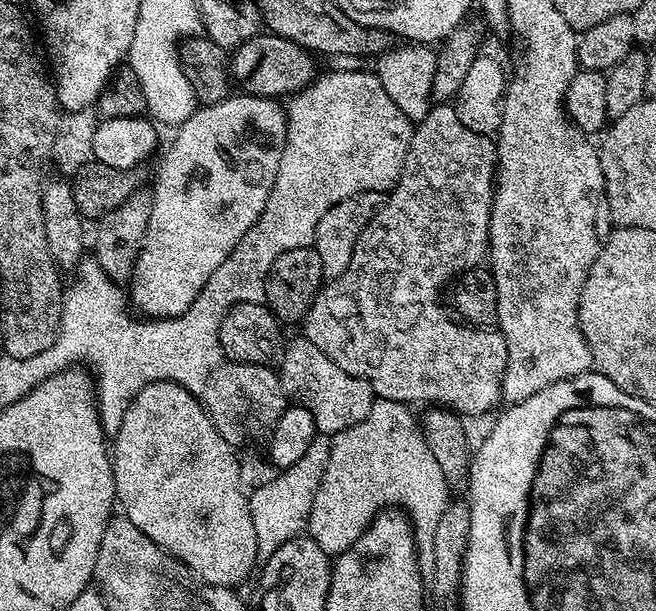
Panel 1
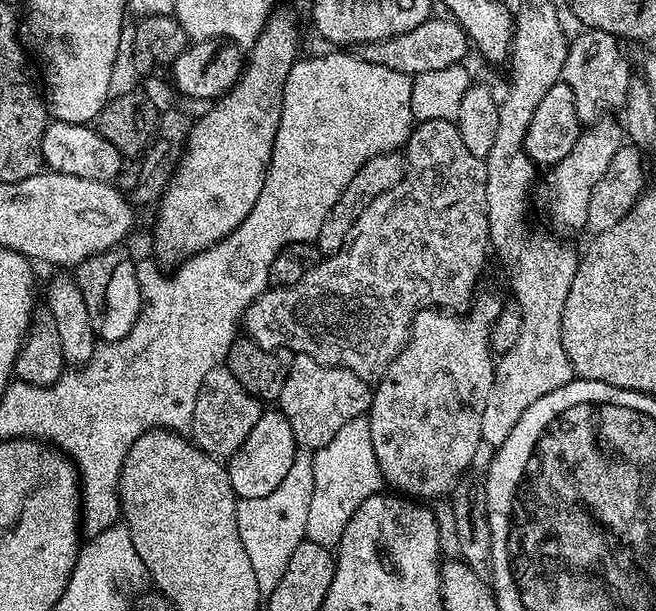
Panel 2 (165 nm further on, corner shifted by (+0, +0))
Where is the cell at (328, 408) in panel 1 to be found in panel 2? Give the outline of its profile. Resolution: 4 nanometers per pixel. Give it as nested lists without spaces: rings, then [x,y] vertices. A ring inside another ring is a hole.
[[[303,354],[293,355],[291,359],[286,382],[278,397],[278,409],[289,420],[297,445],[304,450],[315,450],[326,446],[326,442],[330,442],[330,438],[334,438],[334,434],[338,434],[338,430],[346,426],[346,422],[367,413],[372,403],[373,389],[369,381],[345,368],[335,368]]]

